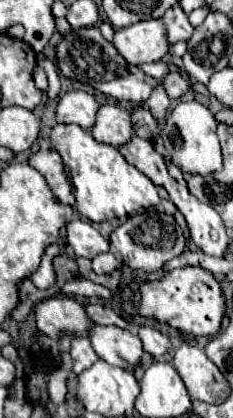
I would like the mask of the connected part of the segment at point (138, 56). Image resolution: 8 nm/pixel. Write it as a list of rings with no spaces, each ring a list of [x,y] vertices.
[[[162,19],[138,21],[116,31],[114,47],[130,65],[160,61],[168,53],[168,37]]]

